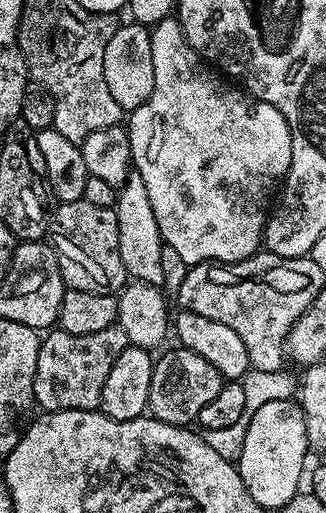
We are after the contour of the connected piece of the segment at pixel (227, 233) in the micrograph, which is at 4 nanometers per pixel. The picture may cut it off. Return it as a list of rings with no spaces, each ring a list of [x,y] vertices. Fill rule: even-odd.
[[[168,17],[161,20],[150,28],[150,33],[151,44],[153,45],[153,93],[149,97],[149,101],[145,101],[145,105],[141,105],[136,111],[130,112],[125,126],[129,137],[129,145],[131,146],[131,162],[134,170],[141,177],[141,181],[145,181],[145,189],[149,192],[149,201],[153,205],[153,217],[157,217],[157,229],[161,233],[164,244],[177,249],[178,255],[188,265],[197,263],[212,263],[215,265],[240,263],[250,259],[252,255],[260,250],[263,242],[263,227],[267,224],[273,196],[283,180],[287,178],[287,170],[293,157],[293,141],[291,140],[289,125],[285,121],[285,117],[281,117],[281,113],[277,113],[277,109],[273,109],[273,105],[255,98],[246,90],[232,85],[226,78],[216,74],[205,62],[203,56],[197,54],[189,45],[189,41],[183,36],[178,18]]]

